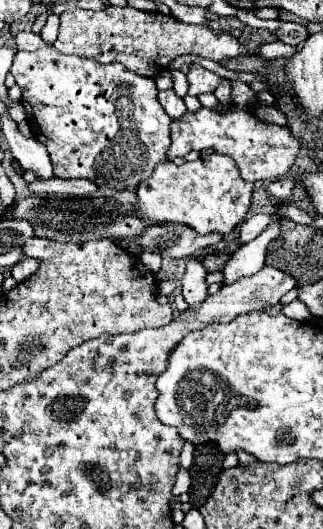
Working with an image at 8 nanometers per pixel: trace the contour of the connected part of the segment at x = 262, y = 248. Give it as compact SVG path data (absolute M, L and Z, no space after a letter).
M274 215L274 223L270 223L254 241L244 243L238 251L234 251L232 259L224 267L224 285L238 281L240 277L248 277L258 273L264 267L266 259L266 245L278 237L280 233L280 217Z

